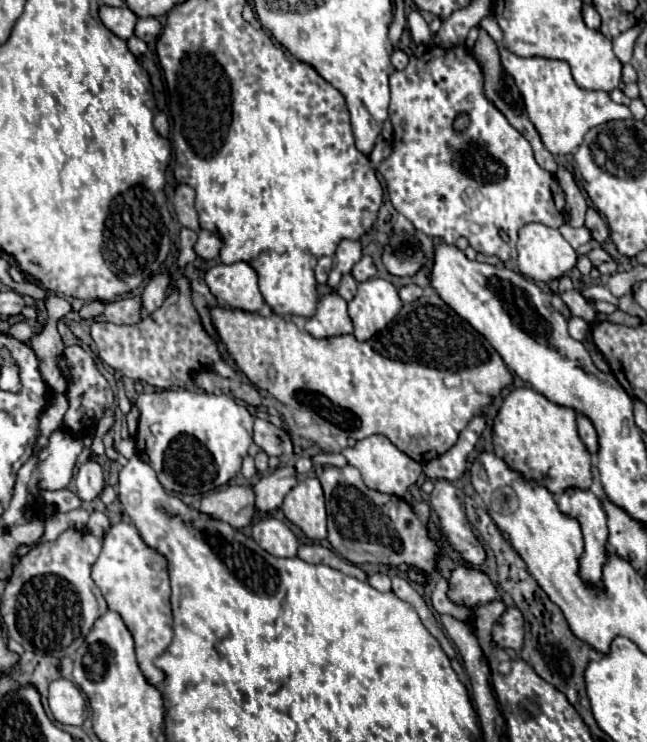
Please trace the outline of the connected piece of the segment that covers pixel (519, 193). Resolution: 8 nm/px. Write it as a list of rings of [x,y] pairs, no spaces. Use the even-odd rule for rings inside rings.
[[[433,46],[429,48],[421,58],[417,56],[411,56],[409,60],[409,66],[405,70],[395,70],[391,76],[389,76],[389,82],[391,82],[391,104],[389,104],[389,118],[393,122],[393,152],[389,158],[385,158],[381,164],[379,164],[379,172],[381,176],[385,178],[387,182],[387,190],[389,190],[389,198],[395,206],[397,212],[401,212],[407,220],[411,220],[411,224],[419,230],[423,230],[429,238],[439,238],[439,240],[445,240],[447,244],[455,244],[455,240],[459,236],[465,236],[469,240],[469,244],[477,250],[477,252],[483,252],[483,254],[489,254],[489,256],[499,256],[503,262],[511,260],[511,246],[517,242],[517,232],[521,226],[529,224],[529,222],[541,222],[545,226],[551,226],[551,228],[559,228],[561,224],[566,222],[565,212],[565,196],[555,176],[547,170],[543,170],[535,158],[533,158],[533,150],[529,146],[529,142],[525,140],[523,134],[519,134],[509,122],[507,118],[483,96],[483,90],[481,90],[481,70],[479,70],[479,64],[475,62],[475,58],[471,56],[471,52],[465,48],[465,46],[457,46],[457,48],[441,48],[441,46]],[[459,112],[467,112],[469,118],[471,118],[471,124],[467,130],[463,132],[453,132],[451,124],[453,124],[453,118],[459,114]]]

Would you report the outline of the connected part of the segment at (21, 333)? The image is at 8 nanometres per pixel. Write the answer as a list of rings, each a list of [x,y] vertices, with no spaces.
[[[17,322],[17,324],[13,324],[9,328],[9,336],[13,336],[19,342],[27,342],[33,336],[33,332],[31,332],[31,328],[29,328],[27,322]]]

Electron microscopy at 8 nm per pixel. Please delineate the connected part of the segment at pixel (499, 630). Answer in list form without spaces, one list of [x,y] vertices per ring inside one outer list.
[[[513,602],[507,604],[507,610],[493,624],[491,636],[499,648],[513,648],[515,652],[521,652],[521,648],[523,648],[523,614]]]

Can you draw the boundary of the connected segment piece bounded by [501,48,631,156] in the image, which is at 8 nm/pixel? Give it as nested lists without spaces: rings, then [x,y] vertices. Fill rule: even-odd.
[[[501,48],[501,62],[503,62],[505,70],[509,70],[509,74],[513,74],[513,78],[523,94],[527,112],[531,116],[529,120],[533,122],[545,148],[553,156],[561,156],[561,154],[565,156],[565,154],[571,154],[573,150],[577,150],[579,144],[583,142],[583,136],[591,128],[595,128],[603,122],[609,122],[609,120],[625,120],[631,116],[629,108],[623,104],[615,104],[607,92],[587,92],[587,90],[577,88],[577,84],[573,82],[569,64],[563,60],[519,58],[511,52],[507,52],[505,48]]]

